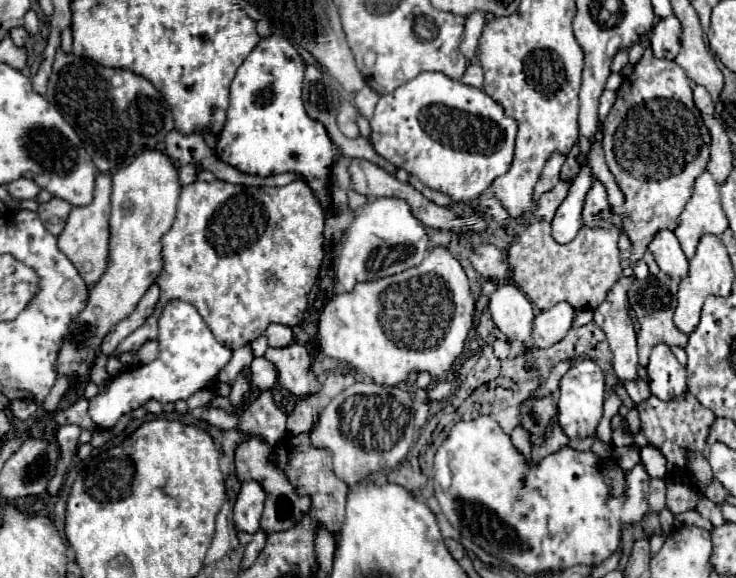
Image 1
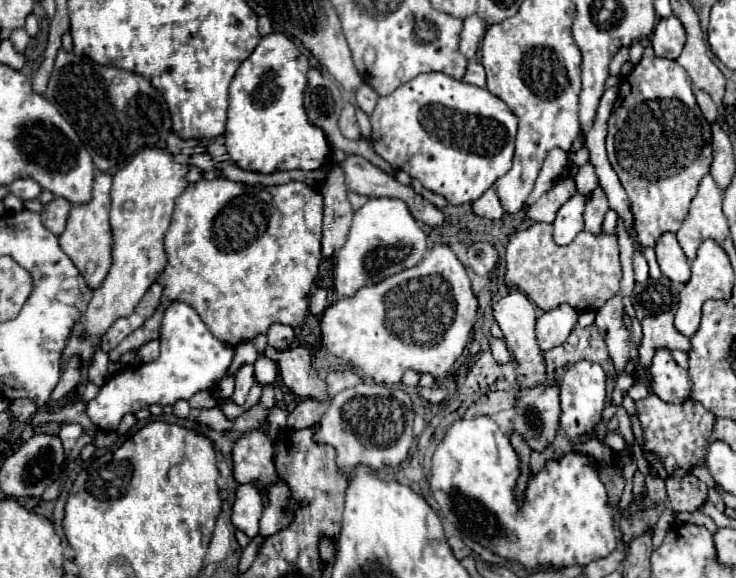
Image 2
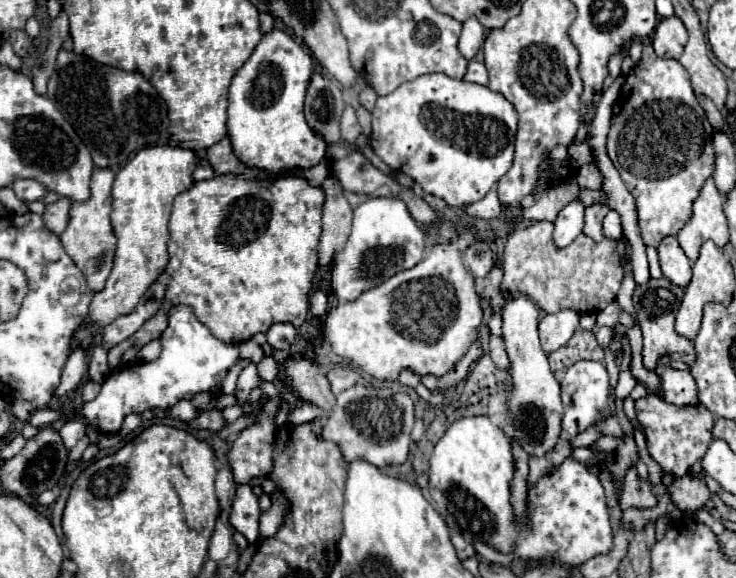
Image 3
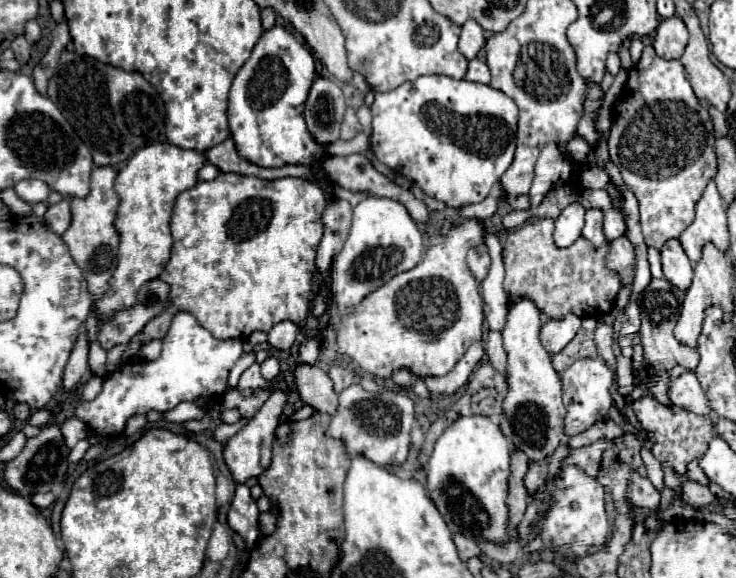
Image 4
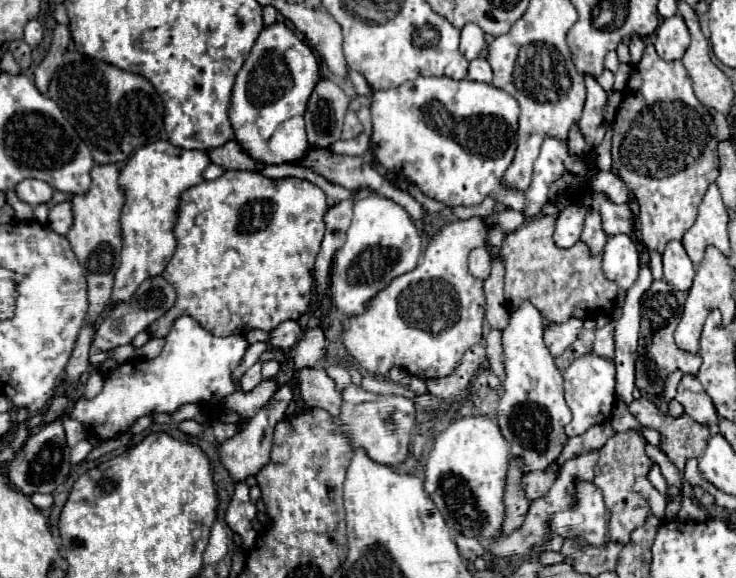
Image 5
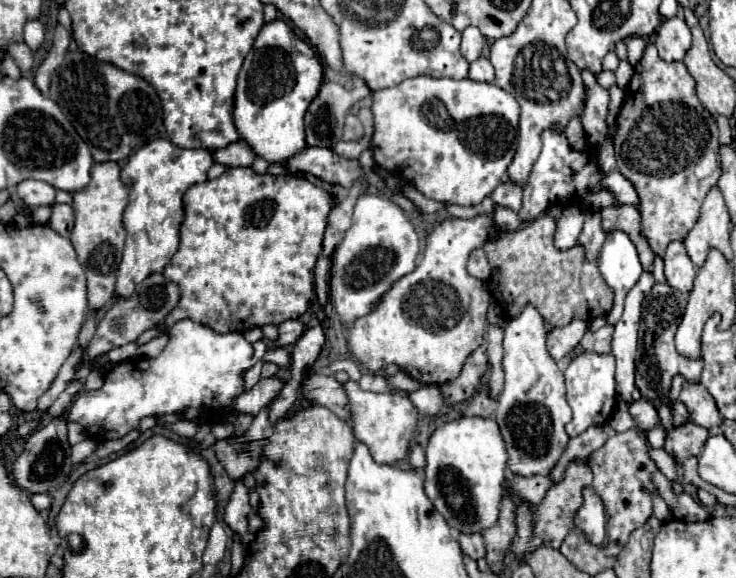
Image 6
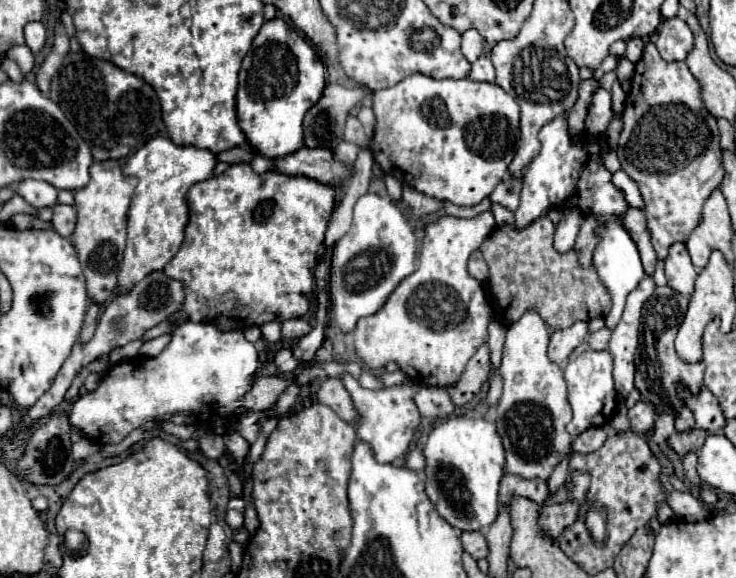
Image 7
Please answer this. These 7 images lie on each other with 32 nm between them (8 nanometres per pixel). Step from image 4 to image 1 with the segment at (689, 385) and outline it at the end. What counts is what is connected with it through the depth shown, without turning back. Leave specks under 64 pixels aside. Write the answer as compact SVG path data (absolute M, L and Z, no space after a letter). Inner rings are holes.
M658 344L658 348L652 348L646 370L650 390L660 400L670 400L686 392L686 370L668 346Z

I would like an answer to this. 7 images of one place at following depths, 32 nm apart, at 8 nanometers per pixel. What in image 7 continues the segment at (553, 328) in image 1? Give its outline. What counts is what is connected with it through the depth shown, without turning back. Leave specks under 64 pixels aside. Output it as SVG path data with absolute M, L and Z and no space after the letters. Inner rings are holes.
M574 322L572 326L564 330L554 330L550 336L550 344L548 344L550 360L556 364L564 362L578 346L582 346L586 334L588 334L586 322Z

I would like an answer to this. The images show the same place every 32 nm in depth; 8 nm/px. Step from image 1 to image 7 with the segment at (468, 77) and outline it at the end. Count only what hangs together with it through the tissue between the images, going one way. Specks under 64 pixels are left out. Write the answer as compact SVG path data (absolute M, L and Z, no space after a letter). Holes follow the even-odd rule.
M480 56L470 70L470 78L478 82L494 82L494 66L488 56Z

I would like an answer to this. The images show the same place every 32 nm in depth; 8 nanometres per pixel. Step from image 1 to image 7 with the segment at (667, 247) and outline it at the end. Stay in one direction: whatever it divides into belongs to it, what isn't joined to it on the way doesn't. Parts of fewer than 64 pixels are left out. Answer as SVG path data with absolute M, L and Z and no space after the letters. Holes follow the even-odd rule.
M676 242L668 250L666 258L666 278L668 286L676 292L682 294L692 294L694 290L694 280L696 280L696 270L690 262L688 250L682 242Z

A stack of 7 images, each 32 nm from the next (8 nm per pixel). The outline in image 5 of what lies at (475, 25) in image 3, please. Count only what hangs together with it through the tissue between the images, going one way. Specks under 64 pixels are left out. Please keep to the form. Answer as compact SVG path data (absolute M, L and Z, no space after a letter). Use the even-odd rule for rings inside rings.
M468 24L462 28L460 36L460 52L466 56L466 60L474 60L486 46L486 34L476 24Z

